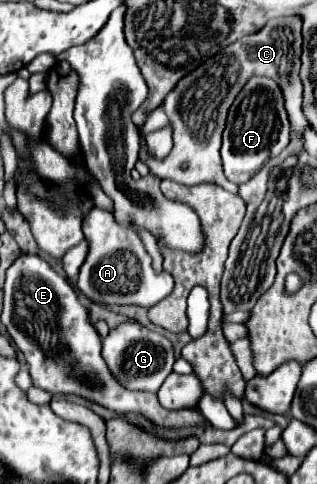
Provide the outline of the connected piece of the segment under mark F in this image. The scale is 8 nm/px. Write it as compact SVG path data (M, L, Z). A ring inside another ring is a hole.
M251 77L233 101L223 131L223 169L229 181L249 181L269 159L277 157L289 143L289 121L283 107L283 95L275 81L267 77Z

